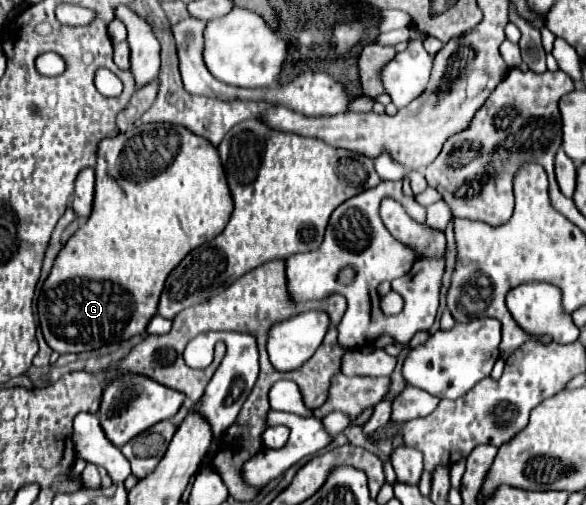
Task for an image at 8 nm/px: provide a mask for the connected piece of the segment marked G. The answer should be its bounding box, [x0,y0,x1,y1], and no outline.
[38,123,234,353]

